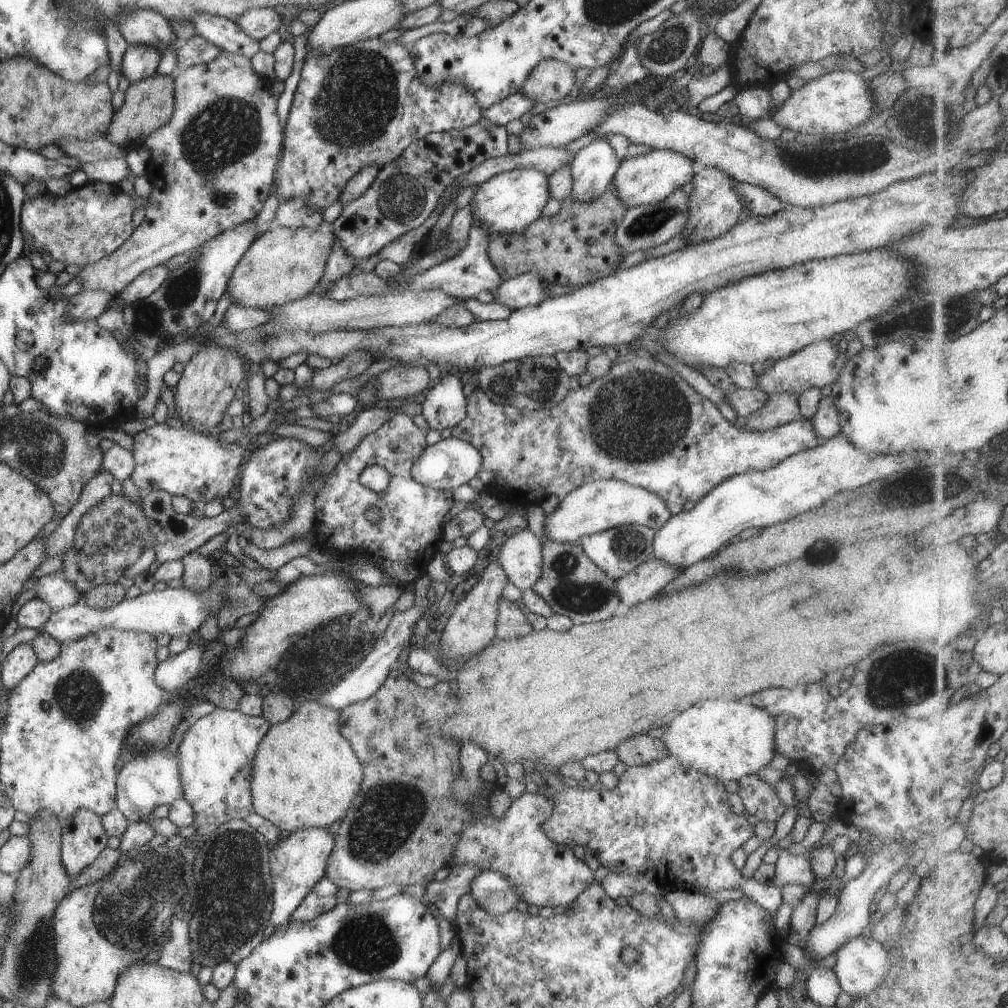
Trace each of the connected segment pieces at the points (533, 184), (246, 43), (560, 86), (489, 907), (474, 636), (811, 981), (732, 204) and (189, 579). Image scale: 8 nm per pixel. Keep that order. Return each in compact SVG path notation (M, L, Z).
M514 168L506 170L477 185L469 201L471 222L483 224L485 234L503 234L503 232L521 232L541 214L541 208L549 200L547 178L535 168Z
M199 12L190 20L195 33L222 51L243 55L250 59L260 48L255 38L239 30L239 26L227 18L209 12Z
M541 60L531 68L519 92L531 98L536 108L542 108L546 102L560 100L569 93L575 83L573 72L572 66L560 65L558 60Z
M492 870L481 871L469 886L469 893L477 900L477 904L489 912L490 915L509 912L515 908L525 908L519 896L515 894L515 888L509 884L505 876Z
M497 559L490 562L489 566L483 570L479 582L469 590L463 600L457 603L455 610L451 612L451 616L444 624L437 651L434 652L440 668L447 670L450 668L449 664L455 662L457 658L471 656L489 644L495 635L497 600L502 596L503 587L507 583L507 575L501 570Z
M815 966L804 980L804 988L808 997L819 1006L832 1006L841 994L837 977L832 968Z
M698 166L690 183L693 186L693 192L687 196L689 198L687 222L680 233L685 240L685 246L709 242L713 238L723 236L737 222L741 212L741 196L737 196L733 188L733 179L723 170L715 166L711 168Z
M191 551L180 558L184 571L183 586L193 592L203 592L211 584L211 559L203 557L198 551Z

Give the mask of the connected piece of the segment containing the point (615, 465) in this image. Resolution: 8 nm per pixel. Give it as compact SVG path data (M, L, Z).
M635 356L635 358L629 361L613 364L605 376L592 379L591 383L587 386L569 390L569 392L565 394L565 398L563 398L557 406L553 404L551 408L530 411L519 410L509 405L493 404L493 402L483 394L483 390L477 388L477 390L472 390L469 396L467 396L465 414L463 418L451 428L450 434L451 437L468 442L477 448L481 455L481 466L476 476L484 484L486 490L496 495L499 499L508 501L512 506L521 505L525 508L527 504L540 504L548 496L557 496L558 499L561 499L570 490L573 490L573 488L577 488L583 483L588 483L590 480L611 479L625 482L625 484L629 484L629 486L643 488L643 490L647 490L647 492L653 492L655 496L660 496L661 500L665 502L667 510L670 510L673 515L681 512L681 508L683 508L685 502L691 500L691 502L696 503L700 498L703 498L709 490L715 488L719 482L723 482L723 480L729 478L729 476L735 476L735 474L741 474L741 472L751 472L751 470L755 470L755 472L759 472L759 470L769 470L769 468L777 466L781 460L790 454L815 448L815 446L819 446L821 443L813 430L810 420L800 417L781 426L763 430L763 432L749 432L749 430L745 430L745 428L739 428L739 426L731 424L731 421L727 421L723 418L721 412L717 410L717 406L715 406L713 402L703 398L703 396L691 388L679 374L676 374L673 370L665 366L665 364L654 360L651 356L642 358L641 356Z

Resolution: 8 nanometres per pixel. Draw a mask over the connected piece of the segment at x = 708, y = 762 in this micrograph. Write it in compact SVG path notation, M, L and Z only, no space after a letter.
M703 700L687 708L687 712L681 712L679 716L675 716L667 726L667 736L663 732L663 738L667 740L665 744L667 756L679 760L685 768L691 768L695 772L715 777L723 782L732 782L738 781L743 776L757 773L769 764L776 752L773 734L775 734L775 720L765 710L759 710L750 704L731 702L731 700L729 702Z

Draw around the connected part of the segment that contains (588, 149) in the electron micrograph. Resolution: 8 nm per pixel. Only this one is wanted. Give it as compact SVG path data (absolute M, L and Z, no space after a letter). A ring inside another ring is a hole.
M595 138L587 146L577 150L569 170L571 170L571 194L579 202L593 202L609 186L615 170L620 164L608 138Z

